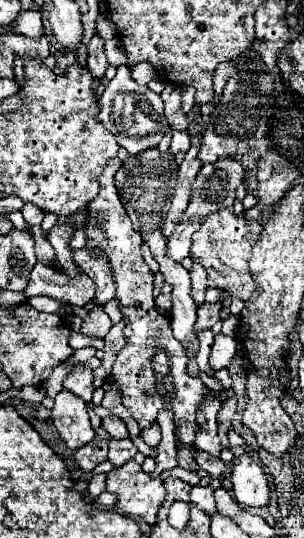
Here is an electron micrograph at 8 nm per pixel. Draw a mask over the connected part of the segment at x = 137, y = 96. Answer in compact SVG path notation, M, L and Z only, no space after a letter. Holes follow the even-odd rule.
M119 66L117 68L115 78L107 84L105 92L99 98L99 106L101 106L99 120L105 124L105 128L111 134L115 134L119 146L123 146L131 156L141 154L143 150L155 148L161 142L161 138L163 138L163 134L165 134L165 130L169 126L169 122L167 122L167 118L163 114L161 96L155 94L153 90L149 90L147 86L137 84L133 80L133 76L131 76L129 66ZM121 94L125 96L123 98L123 106L121 108L115 108L117 96L121 96Z

